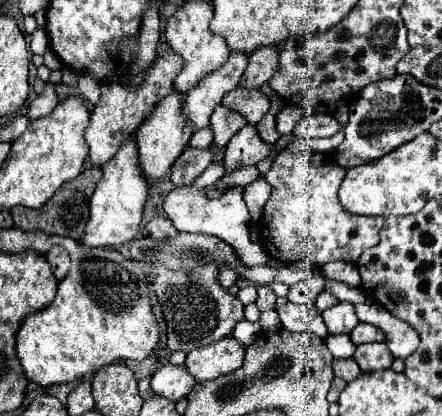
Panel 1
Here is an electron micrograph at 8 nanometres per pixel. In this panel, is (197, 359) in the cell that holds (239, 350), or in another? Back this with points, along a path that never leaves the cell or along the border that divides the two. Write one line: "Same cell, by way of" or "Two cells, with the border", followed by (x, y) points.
Same cell, by way of (234, 357)

